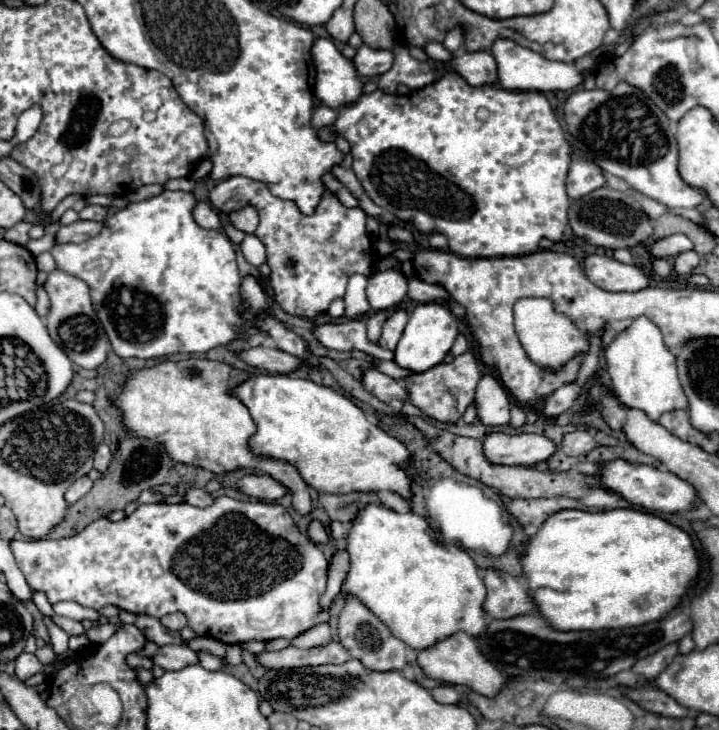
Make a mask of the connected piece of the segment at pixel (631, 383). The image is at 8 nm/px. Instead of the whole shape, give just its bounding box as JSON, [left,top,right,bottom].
[605,318,689,420]

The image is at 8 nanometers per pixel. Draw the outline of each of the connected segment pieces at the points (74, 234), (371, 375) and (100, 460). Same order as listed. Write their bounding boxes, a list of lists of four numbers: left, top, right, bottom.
[[57,220,103,244],[363,370,409,402],[93,442,111,472]]

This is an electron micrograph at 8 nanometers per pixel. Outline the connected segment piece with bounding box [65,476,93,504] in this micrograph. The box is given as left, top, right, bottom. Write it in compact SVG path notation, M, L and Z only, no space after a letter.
M83 476L83 478L75 480L75 482L73 482L73 486L67 490L67 494L65 494L65 500L67 500L69 504L77 502L81 496L85 496L85 494L91 490L91 486L93 486L93 480L91 480L89 476Z

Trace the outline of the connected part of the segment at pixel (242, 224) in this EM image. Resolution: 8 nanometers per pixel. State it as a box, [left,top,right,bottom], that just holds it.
[229,206,259,234]

